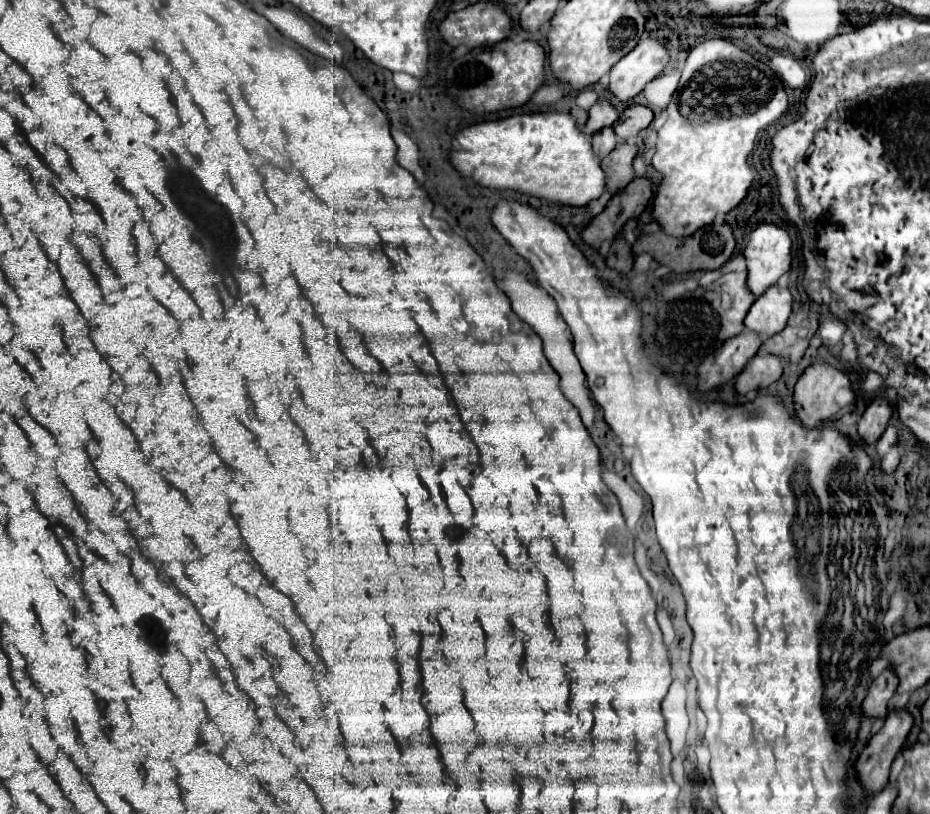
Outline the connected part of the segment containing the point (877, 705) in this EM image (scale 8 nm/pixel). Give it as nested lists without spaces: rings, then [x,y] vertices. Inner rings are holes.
[[[892,667],[884,669],[884,683],[882,683],[882,673],[872,681],[870,685],[870,691],[864,699],[864,715],[868,717],[886,717],[888,713],[888,701],[892,699],[892,695],[896,693],[898,689],[898,679],[896,679],[896,673]]]

